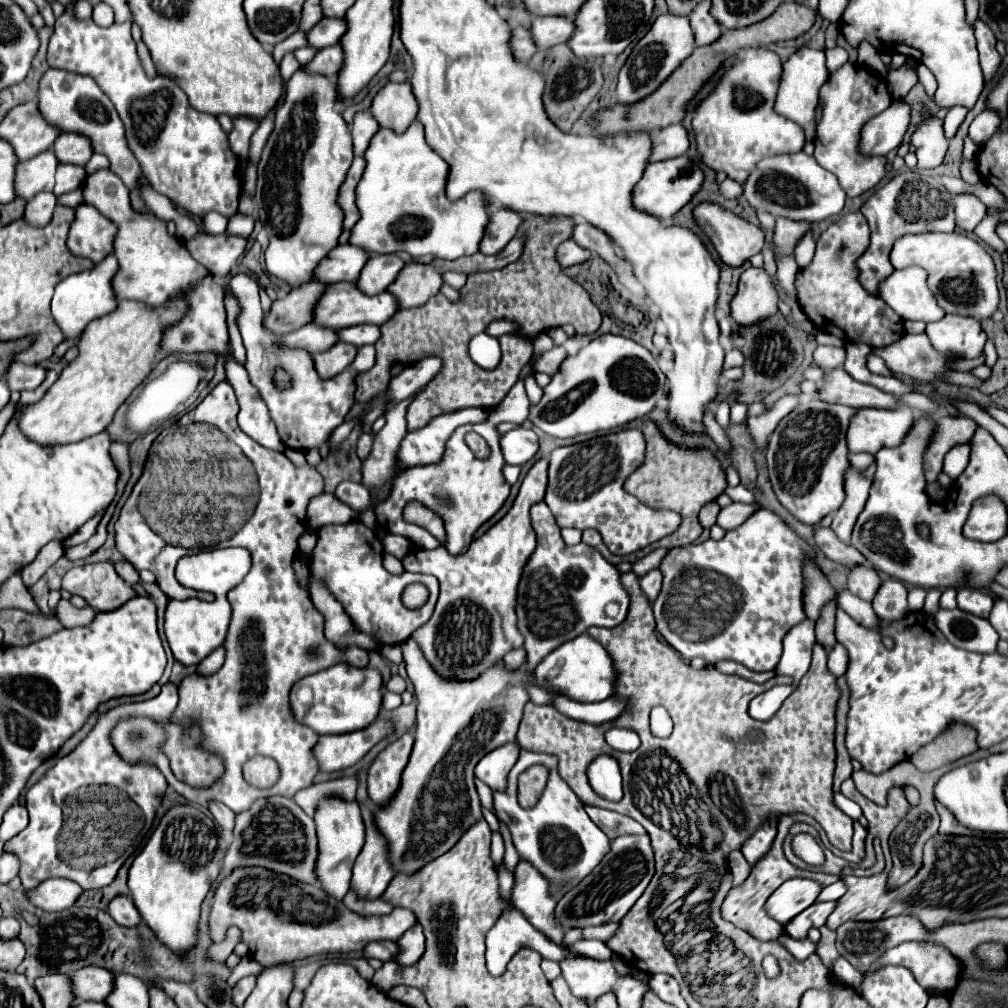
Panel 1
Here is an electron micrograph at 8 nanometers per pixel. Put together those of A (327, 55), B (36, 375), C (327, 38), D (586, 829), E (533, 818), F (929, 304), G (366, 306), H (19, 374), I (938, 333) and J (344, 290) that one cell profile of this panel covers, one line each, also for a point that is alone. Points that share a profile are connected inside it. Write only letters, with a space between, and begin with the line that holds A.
A
B H
C
D E
F
G J
I

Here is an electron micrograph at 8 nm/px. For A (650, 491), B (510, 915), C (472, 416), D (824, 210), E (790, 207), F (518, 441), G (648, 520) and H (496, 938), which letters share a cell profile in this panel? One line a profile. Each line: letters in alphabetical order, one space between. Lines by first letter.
A
B H
C
D E
F
G

